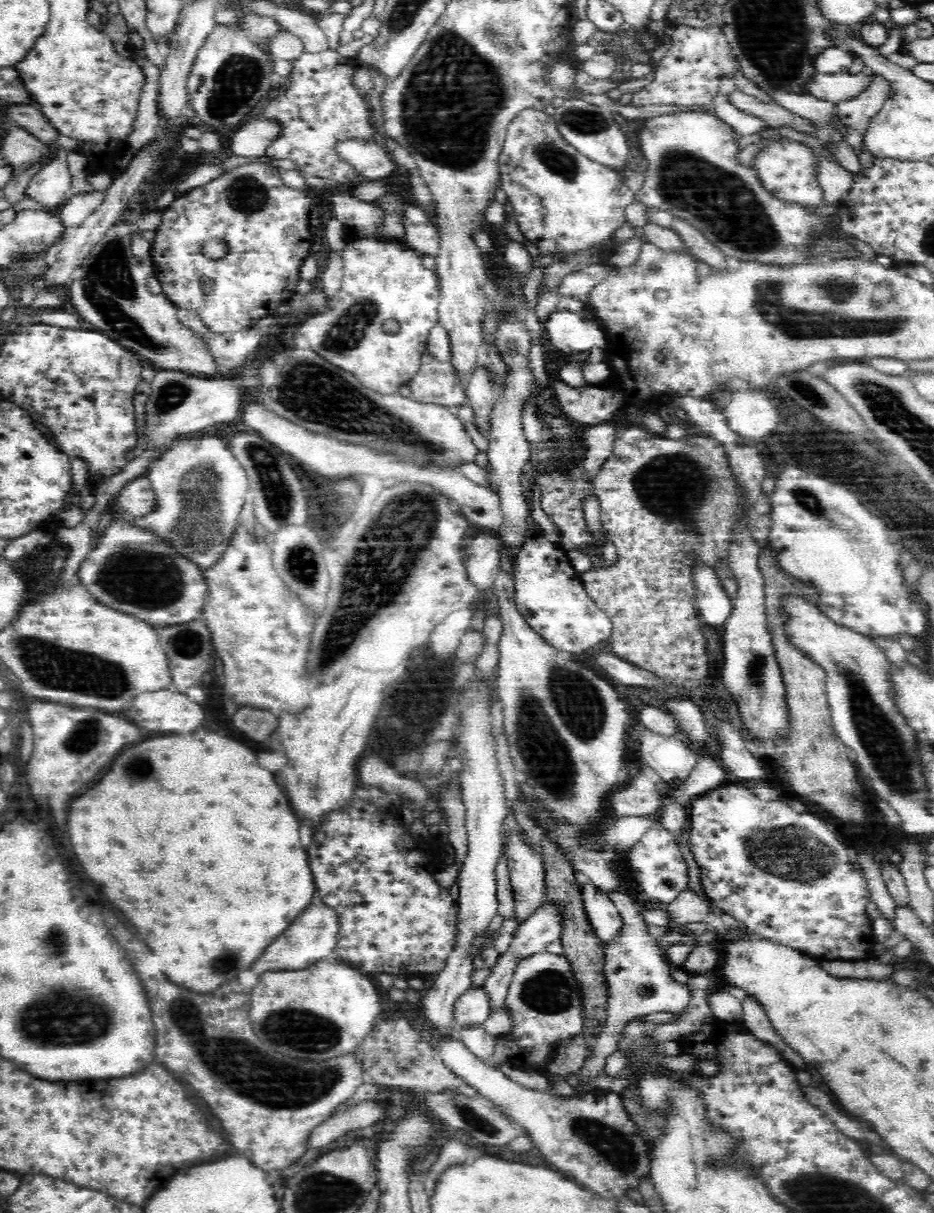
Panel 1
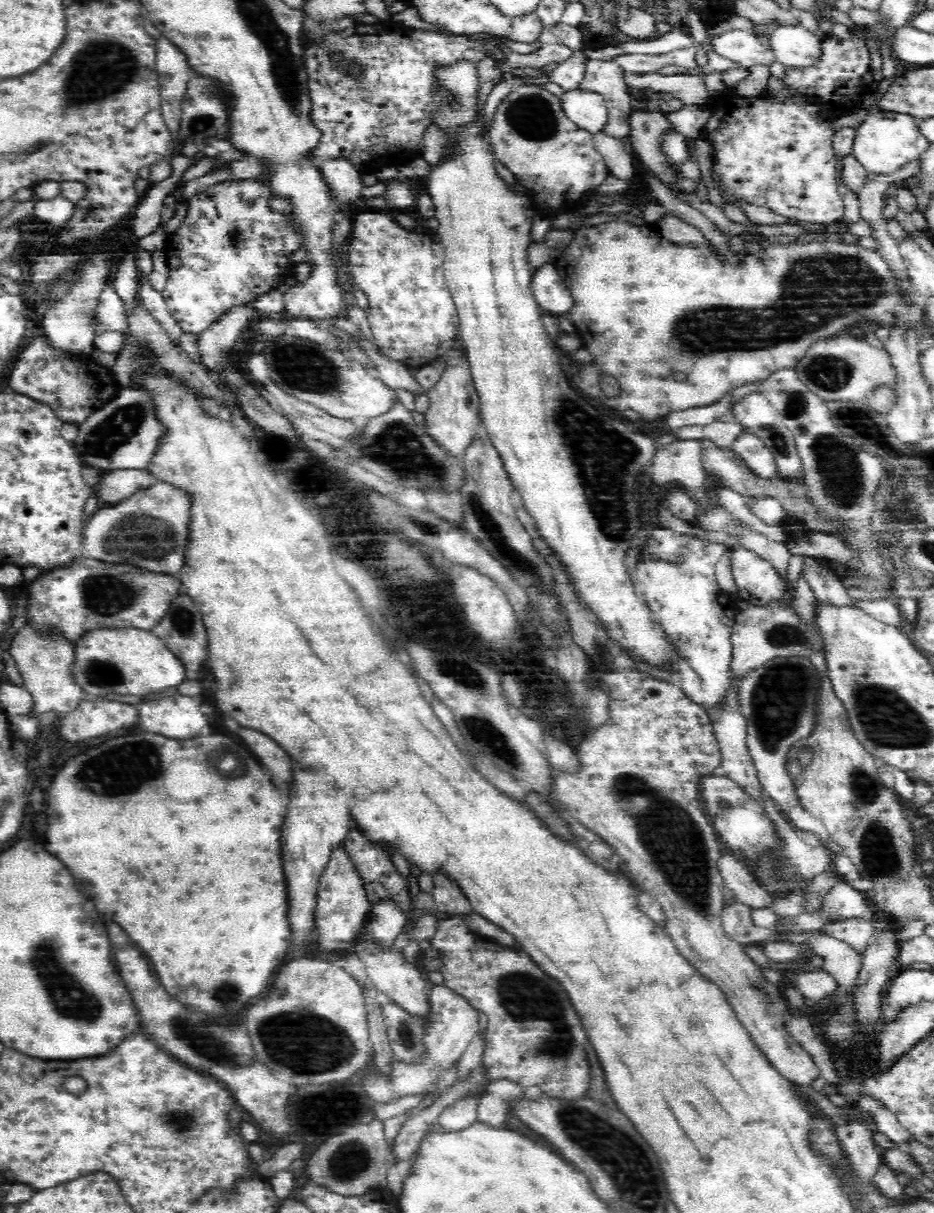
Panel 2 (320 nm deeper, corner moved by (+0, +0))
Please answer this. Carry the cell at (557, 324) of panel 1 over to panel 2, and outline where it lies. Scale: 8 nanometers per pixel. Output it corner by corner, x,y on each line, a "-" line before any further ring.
553,263
540,265
533,271
531,291
542,310
556,318
574,306
574,299

